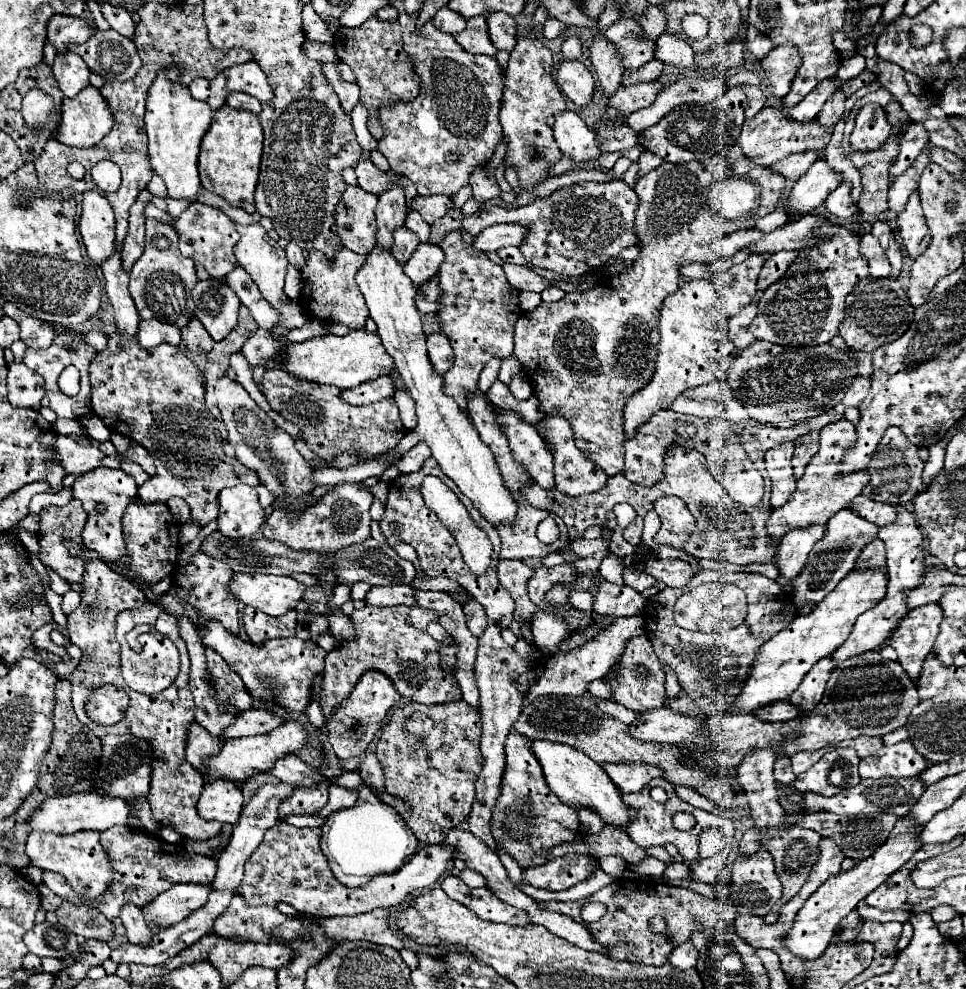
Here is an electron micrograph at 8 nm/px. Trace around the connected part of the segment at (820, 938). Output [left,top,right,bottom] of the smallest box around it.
[785,821,923,961]

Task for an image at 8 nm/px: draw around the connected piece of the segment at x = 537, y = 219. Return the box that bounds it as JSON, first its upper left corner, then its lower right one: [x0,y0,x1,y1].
[463,181,637,275]

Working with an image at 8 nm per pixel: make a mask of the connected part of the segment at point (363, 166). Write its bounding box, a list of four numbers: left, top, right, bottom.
[355,159,391,195]

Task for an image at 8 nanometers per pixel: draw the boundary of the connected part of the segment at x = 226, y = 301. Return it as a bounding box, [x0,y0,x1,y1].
[191,279,239,341]

